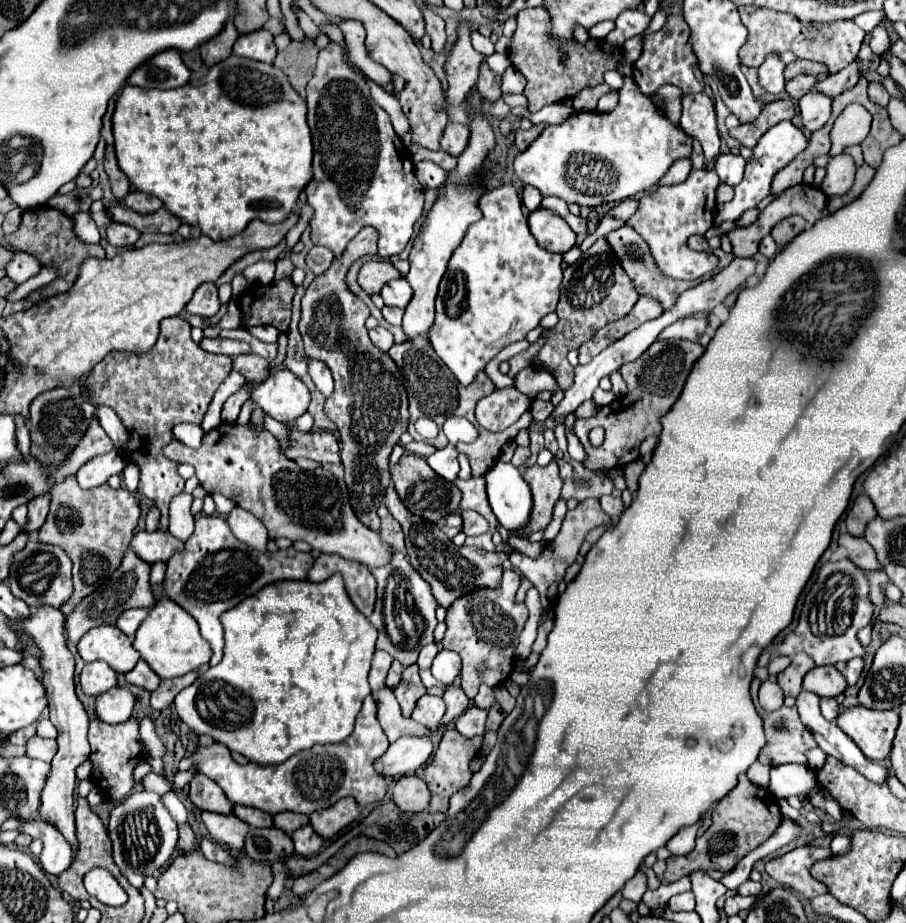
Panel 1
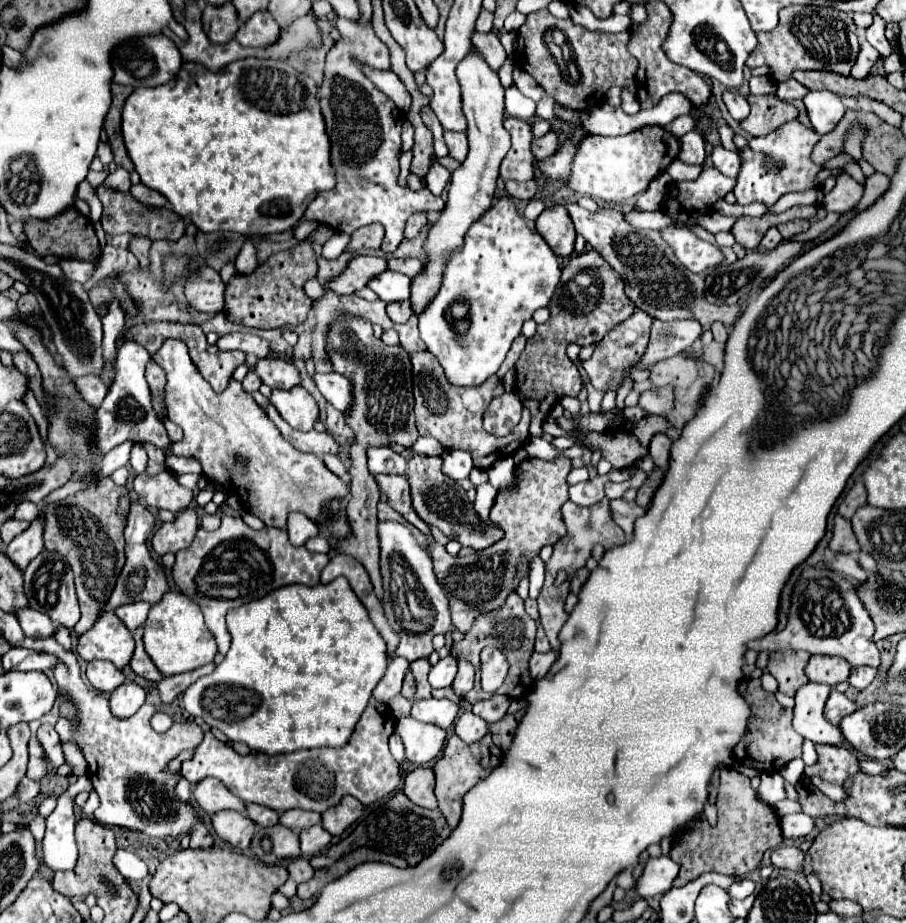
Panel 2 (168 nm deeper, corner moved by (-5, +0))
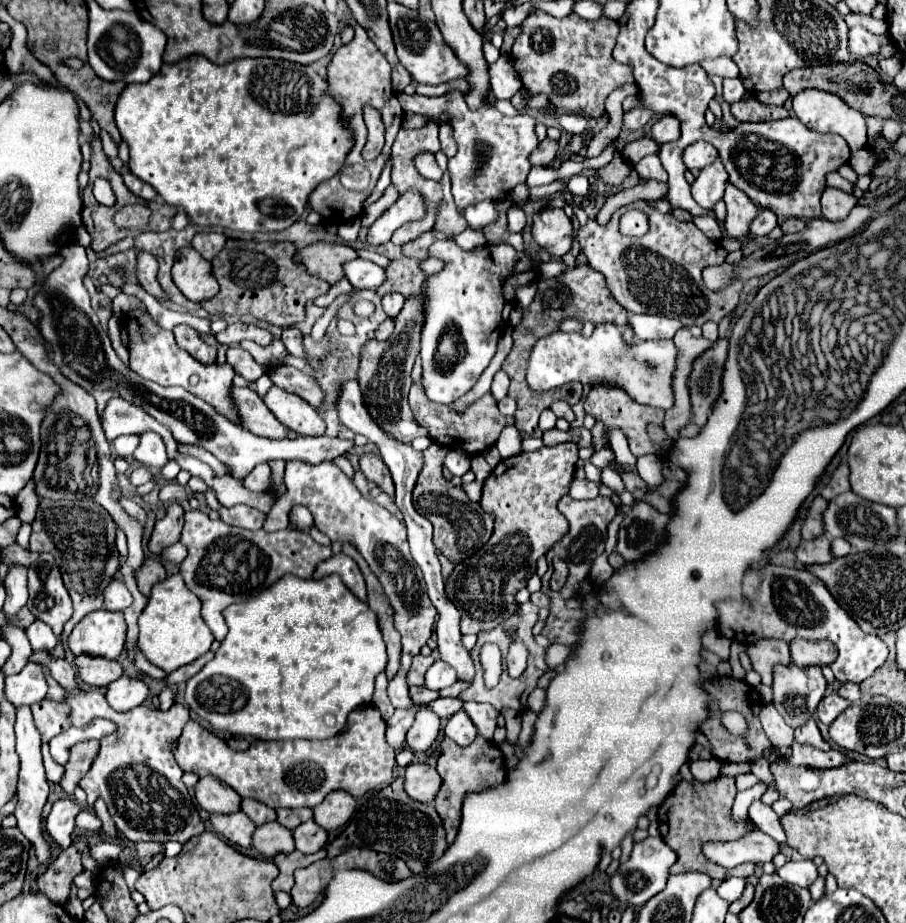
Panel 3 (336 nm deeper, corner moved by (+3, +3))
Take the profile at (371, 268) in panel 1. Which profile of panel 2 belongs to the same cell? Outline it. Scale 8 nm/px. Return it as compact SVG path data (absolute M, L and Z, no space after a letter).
M354 256L346 268L332 280L326 282L326 286L336 292L336 294L352 294L360 288L364 288L368 284L368 278L384 272L388 266L386 266L386 260L384 258L378 258L378 256Z

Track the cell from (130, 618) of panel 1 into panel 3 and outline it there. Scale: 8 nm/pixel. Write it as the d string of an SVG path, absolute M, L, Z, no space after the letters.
M120 579L110 581L110 585L104 591L104 597L106 597L106 611L122 613L126 607L132 605L132 595L128 593L124 581Z

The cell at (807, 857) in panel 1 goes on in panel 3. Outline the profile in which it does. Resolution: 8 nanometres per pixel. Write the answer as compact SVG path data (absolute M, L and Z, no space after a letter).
M750 831L744 837L728 843L706 843L702 853L722 865L722 867L736 867L740 863L766 863L772 861L774 855L780 853L780 845L762 831Z

